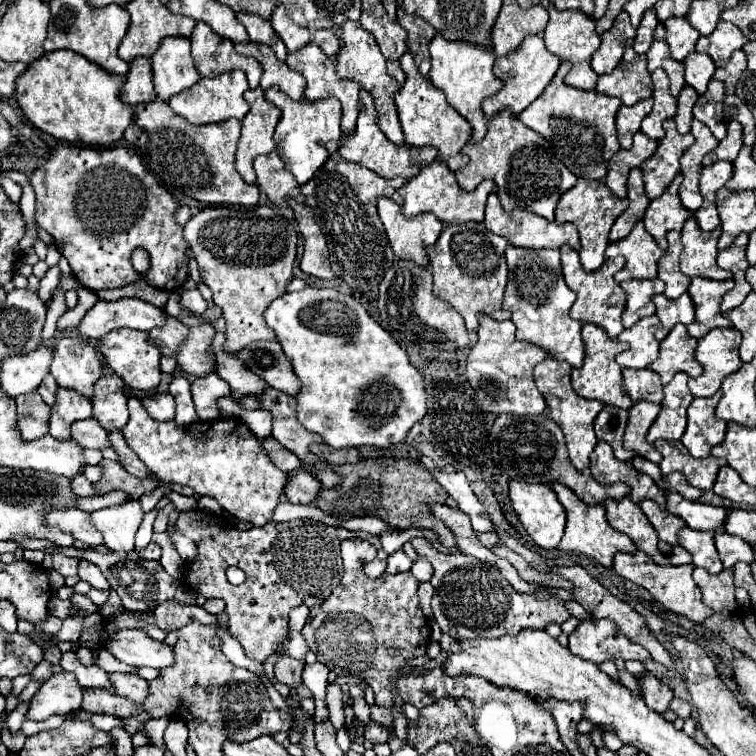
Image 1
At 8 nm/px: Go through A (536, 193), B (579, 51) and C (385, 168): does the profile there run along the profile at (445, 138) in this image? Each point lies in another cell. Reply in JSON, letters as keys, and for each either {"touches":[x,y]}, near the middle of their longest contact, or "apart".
{"A":{"touches":[465,156]},"B":"apart","C":{"touches":[423,147]}}

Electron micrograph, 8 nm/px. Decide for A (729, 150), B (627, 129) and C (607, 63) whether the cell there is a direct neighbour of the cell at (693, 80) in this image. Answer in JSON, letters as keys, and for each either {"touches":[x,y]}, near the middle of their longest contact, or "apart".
{"A":"apart","B":"apart","C":"apart"}

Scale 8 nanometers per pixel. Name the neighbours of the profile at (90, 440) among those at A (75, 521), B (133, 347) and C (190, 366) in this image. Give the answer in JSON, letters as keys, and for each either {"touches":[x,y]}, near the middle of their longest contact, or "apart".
{"A":"apart","B":"apart","C":"apart"}

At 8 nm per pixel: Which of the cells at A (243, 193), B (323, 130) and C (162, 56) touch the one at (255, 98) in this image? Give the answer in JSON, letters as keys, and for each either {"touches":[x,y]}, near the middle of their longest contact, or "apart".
{"A":{"touches":[234,158]},"B":{"touches":[278,120]},"C":"apart"}

